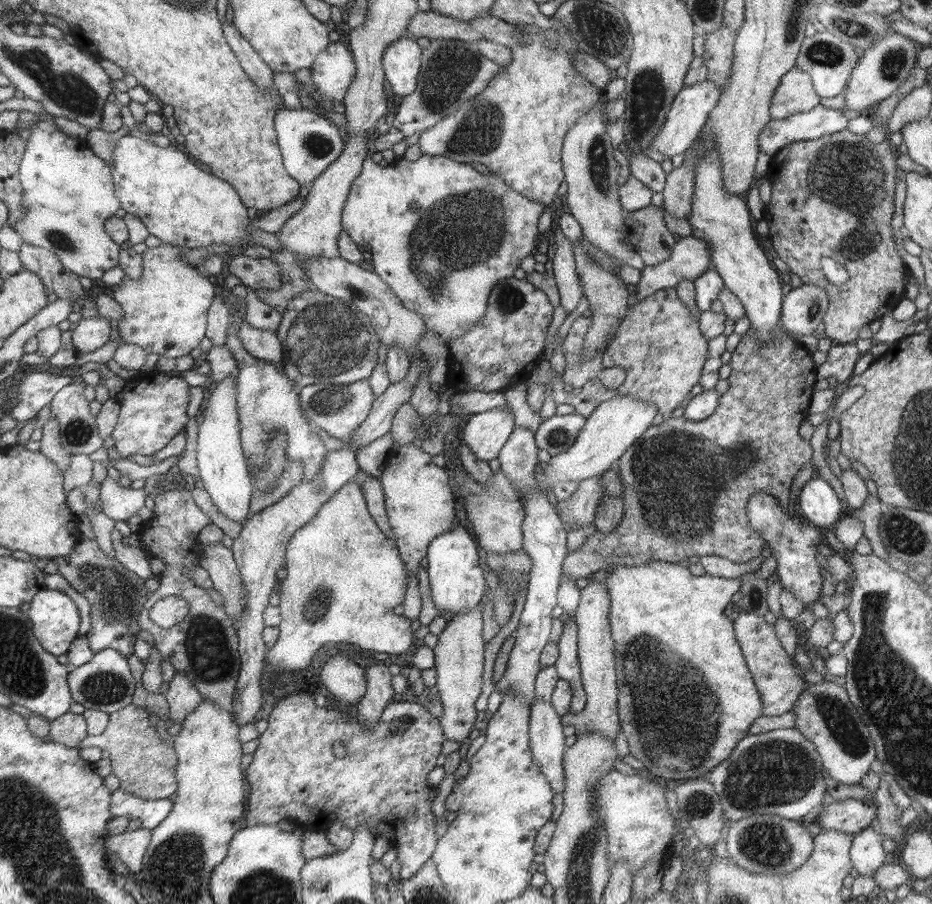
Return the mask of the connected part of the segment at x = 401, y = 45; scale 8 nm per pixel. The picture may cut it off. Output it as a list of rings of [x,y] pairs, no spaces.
[[[406,37],[390,45],[384,52],[383,70],[392,85],[395,101],[414,92],[422,71],[422,51],[416,41]]]

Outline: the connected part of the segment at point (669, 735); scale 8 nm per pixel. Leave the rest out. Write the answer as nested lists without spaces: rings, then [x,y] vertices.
[[[648,561],[642,565],[618,566],[610,565],[606,572],[601,573],[604,584],[611,594],[611,616],[608,620],[611,624],[612,638],[615,640],[617,652],[617,676],[619,677],[619,720],[622,722],[623,732],[629,742],[629,752],[642,761],[645,765],[644,773],[651,777],[662,777],[669,783],[676,784],[681,781],[709,778],[712,770],[722,765],[725,760],[731,758],[735,748],[749,735],[749,728],[763,716],[763,699],[757,688],[754,676],[747,664],[746,657],[740,652],[740,645],[734,638],[732,622],[724,616],[724,608],[732,602],[732,596],[740,590],[741,577],[718,578],[717,576],[702,575],[692,576],[688,572],[688,566],[676,566],[676,563],[664,563],[661,561]]]

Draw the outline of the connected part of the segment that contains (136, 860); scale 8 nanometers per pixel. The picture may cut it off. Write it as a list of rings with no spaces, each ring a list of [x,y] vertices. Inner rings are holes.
[[[140,827],[118,836],[109,836],[106,850],[110,855],[120,856],[128,866],[128,872],[136,874],[143,869],[143,860],[151,838],[152,831]]]

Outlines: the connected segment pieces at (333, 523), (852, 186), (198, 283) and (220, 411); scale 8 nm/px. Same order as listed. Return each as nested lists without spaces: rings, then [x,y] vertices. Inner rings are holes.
[[[357,479],[350,480],[339,492],[320,507],[312,523],[300,529],[286,548],[287,576],[281,581],[278,594],[281,608],[281,624],[278,641],[267,652],[266,672],[298,672],[304,670],[322,644],[346,642],[357,649],[402,654],[412,646],[411,622],[402,615],[396,615],[394,608],[403,604],[407,594],[408,578],[404,561],[397,544],[382,530],[368,512],[367,500]]]
[[[848,129],[841,130],[840,132],[821,136],[818,140],[808,140],[798,143],[793,143],[780,150],[771,160],[771,164],[768,170],[768,178],[771,181],[771,199],[769,204],[763,213],[763,220],[769,224],[769,236],[771,240],[772,248],[774,252],[778,254],[778,258],[785,262],[794,274],[797,274],[803,284],[816,284],[816,287],[824,289],[828,293],[830,298],[830,306],[827,308],[827,312],[824,315],[823,323],[825,326],[826,336],[829,339],[833,339],[834,342],[839,344],[848,344],[849,342],[855,342],[858,338],[858,332],[864,324],[870,324],[875,320],[881,320],[882,316],[886,312],[893,312],[894,308],[898,306],[898,303],[902,300],[904,296],[904,288],[902,288],[902,280],[906,276],[906,266],[902,264],[900,256],[898,256],[898,251],[896,249],[896,244],[894,244],[894,238],[892,238],[892,226],[890,226],[890,220],[892,220],[892,212],[894,212],[894,184],[896,184],[896,163],[897,160],[894,158],[894,152],[892,152],[892,144],[889,140],[885,140],[881,144],[873,144],[868,142],[864,135],[855,134]],[[828,256],[828,258],[833,258],[838,264],[847,270],[849,274],[849,279],[842,283],[841,286],[835,286],[834,283],[831,283],[826,279],[824,273],[822,272],[820,260]]]
[[[162,243],[158,247],[148,248],[141,255],[143,256],[143,269],[139,279],[126,277],[123,279],[120,288],[115,292],[118,301],[125,310],[125,315],[119,322],[120,335],[126,343],[137,344],[150,354],[166,356],[166,358],[179,359],[180,356],[190,354],[194,348],[200,346],[206,332],[206,320],[209,314],[208,308],[214,302],[214,286],[208,278],[204,278],[196,266],[185,261],[183,256],[184,247],[180,245],[169,245]]]
[[[237,375],[222,379],[209,398],[205,410],[201,411],[205,417],[199,425],[197,459],[204,489],[208,491],[214,506],[229,520],[244,524],[250,516],[249,505],[255,488],[241,445]]]

